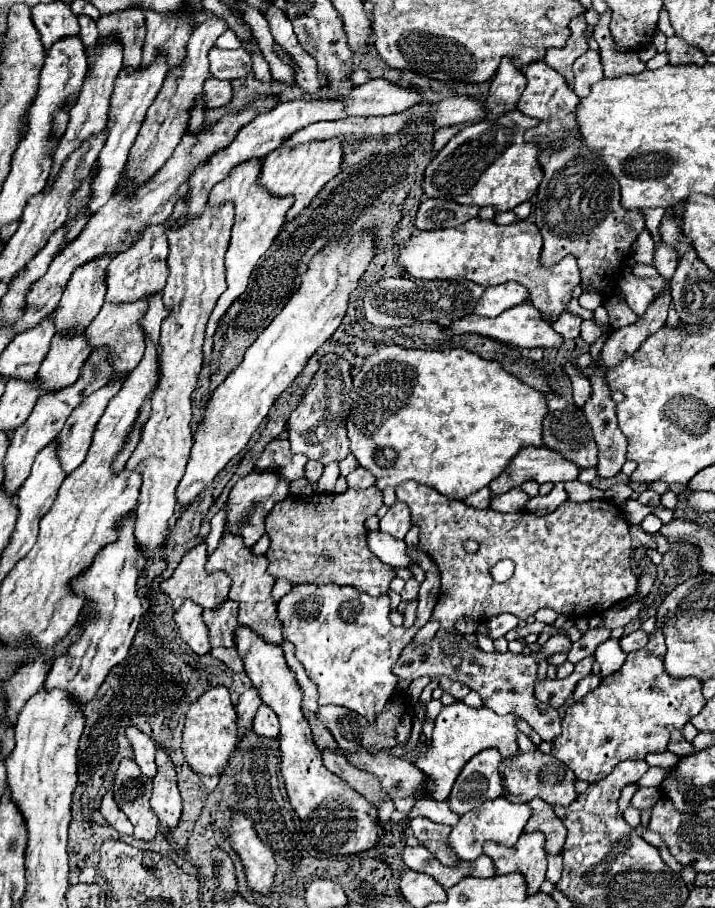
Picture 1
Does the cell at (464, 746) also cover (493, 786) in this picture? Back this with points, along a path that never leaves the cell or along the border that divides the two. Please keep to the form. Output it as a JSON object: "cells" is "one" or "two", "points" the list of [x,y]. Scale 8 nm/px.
{"cells":"two","points":[[449,797],[459,773],[467,764],[467,761],[470,761],[477,753],[488,748],[497,748],[503,754],[503,757],[507,759]]}

